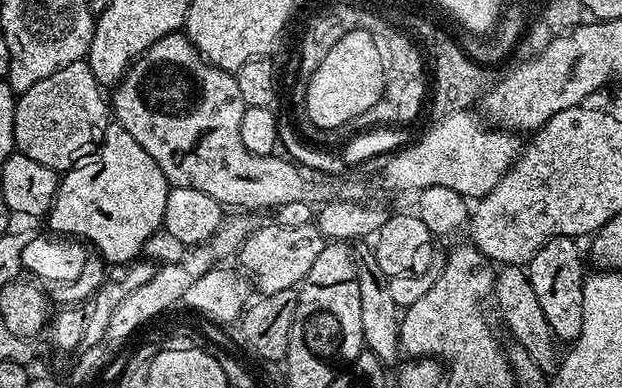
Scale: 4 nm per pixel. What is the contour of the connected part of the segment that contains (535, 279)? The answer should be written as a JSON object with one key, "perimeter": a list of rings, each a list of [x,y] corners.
{"perimeter":[[[568,235],[555,237],[544,243],[527,264],[531,289],[535,289],[543,317],[547,317],[547,325],[558,340],[576,341],[583,329],[583,285],[587,268],[581,260],[581,247],[577,243],[580,242]]]}

